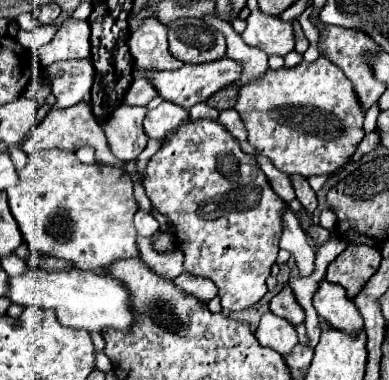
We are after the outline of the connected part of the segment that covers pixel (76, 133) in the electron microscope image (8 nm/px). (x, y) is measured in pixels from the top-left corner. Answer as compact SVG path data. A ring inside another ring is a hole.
M80 102L74 104L72 108L52 108L46 118L42 122L38 122L30 134L30 138L24 142L24 150L28 154L38 154L42 150L50 150L50 148L64 148L64 150L78 150L82 146L92 146L96 150L96 162L100 164L110 164L110 166L124 166L122 160L118 160L116 156L112 156L106 136L102 132L102 128L98 126L90 104L88 102Z

